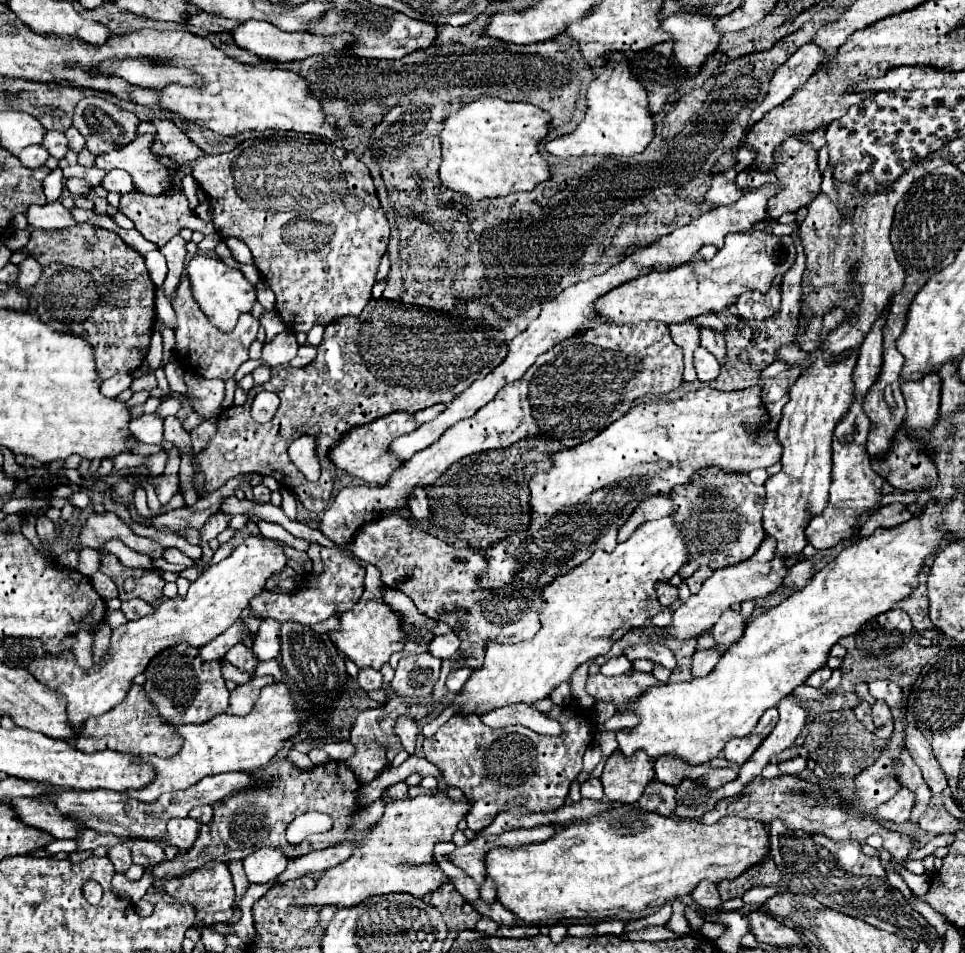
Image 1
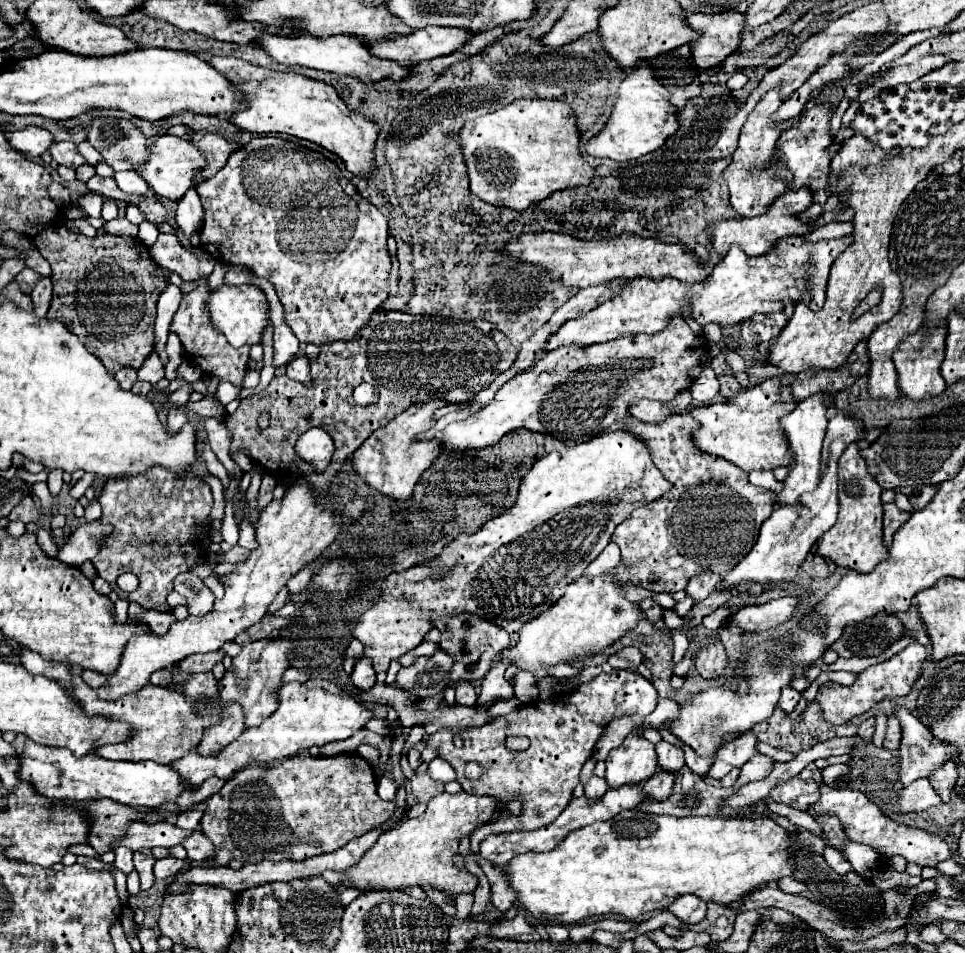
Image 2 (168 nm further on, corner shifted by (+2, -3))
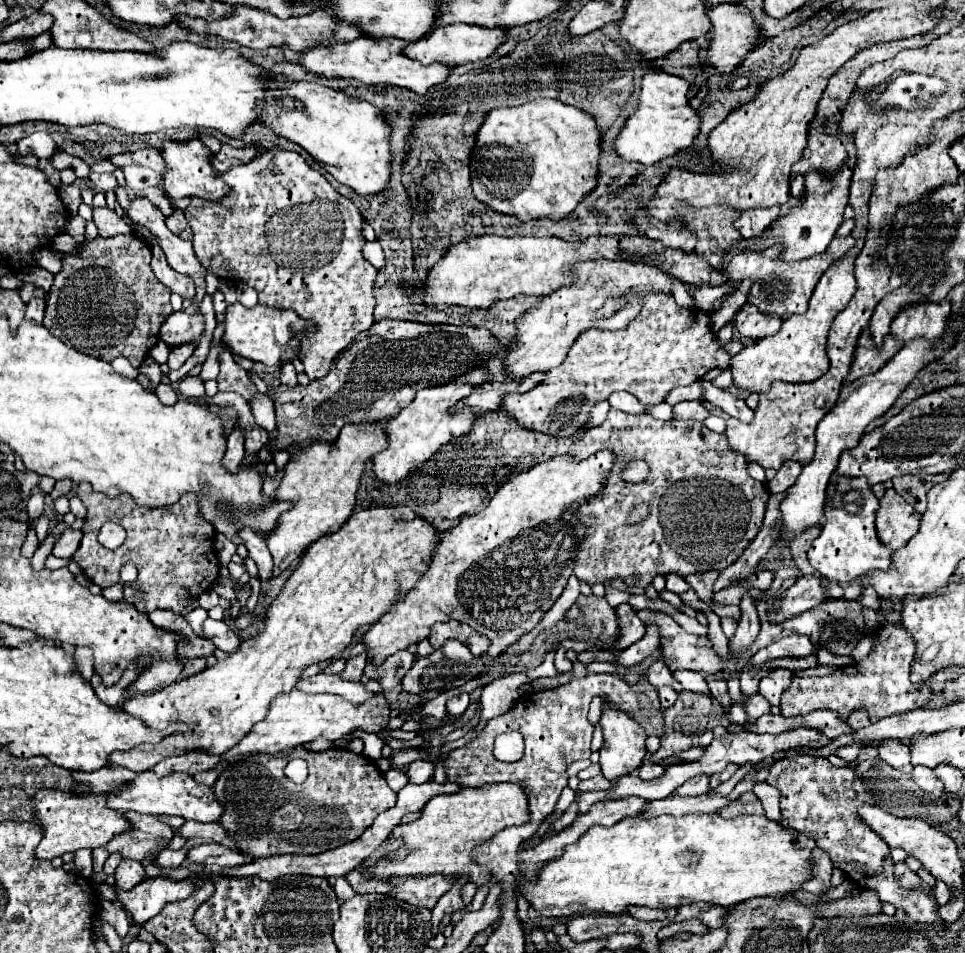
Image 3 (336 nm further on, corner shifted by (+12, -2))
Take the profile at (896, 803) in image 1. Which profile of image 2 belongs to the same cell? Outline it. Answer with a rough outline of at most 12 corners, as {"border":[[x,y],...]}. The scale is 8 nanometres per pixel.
{"border":[[918,778],[898,794],[902,814],[940,804],[928,778]]}

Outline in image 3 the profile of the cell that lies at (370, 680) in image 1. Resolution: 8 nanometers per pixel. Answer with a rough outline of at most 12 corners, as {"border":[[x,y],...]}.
{"border":[[366,655],[350,657],[342,677],[360,681],[364,675]]}

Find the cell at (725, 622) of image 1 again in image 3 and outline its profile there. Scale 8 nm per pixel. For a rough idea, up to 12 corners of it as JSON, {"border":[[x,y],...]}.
{"border":[[818,573],[804,575],[768,617],[780,623],[828,599]]}

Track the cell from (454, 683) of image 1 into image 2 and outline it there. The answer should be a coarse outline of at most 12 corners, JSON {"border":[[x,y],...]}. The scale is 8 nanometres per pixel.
{"border":[[456,682],[456,702],[476,704],[476,692],[470,682]]}

